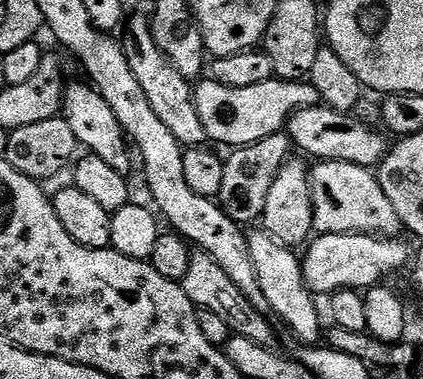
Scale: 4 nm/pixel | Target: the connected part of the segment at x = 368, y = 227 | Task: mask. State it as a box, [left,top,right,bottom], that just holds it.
[310,160,404,238]

